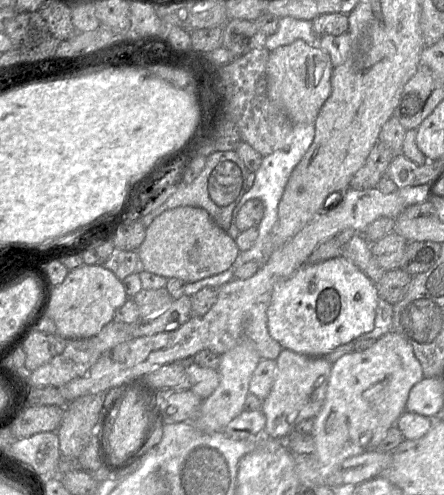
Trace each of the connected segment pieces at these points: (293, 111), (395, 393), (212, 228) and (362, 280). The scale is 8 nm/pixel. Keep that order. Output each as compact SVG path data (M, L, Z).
M295 40L277 47L270 51L266 65L269 97L293 123L314 123L321 107L331 94L333 68L329 55L319 46Z
M393 330L383 335L364 351L346 353L331 367L323 406L313 419L311 435L315 442L312 454L318 461L318 473L323 478L331 476L347 458L373 451L383 440L390 427L406 411L411 388L424 378L422 367L410 343Z
M179 206L154 219L137 252L142 270L191 283L234 269L240 250L235 239L221 229L206 210Z
M345 257L305 264L292 276L275 285L267 309L268 332L283 349L307 356L325 356L338 346L352 342L374 329L378 302L376 284Z

